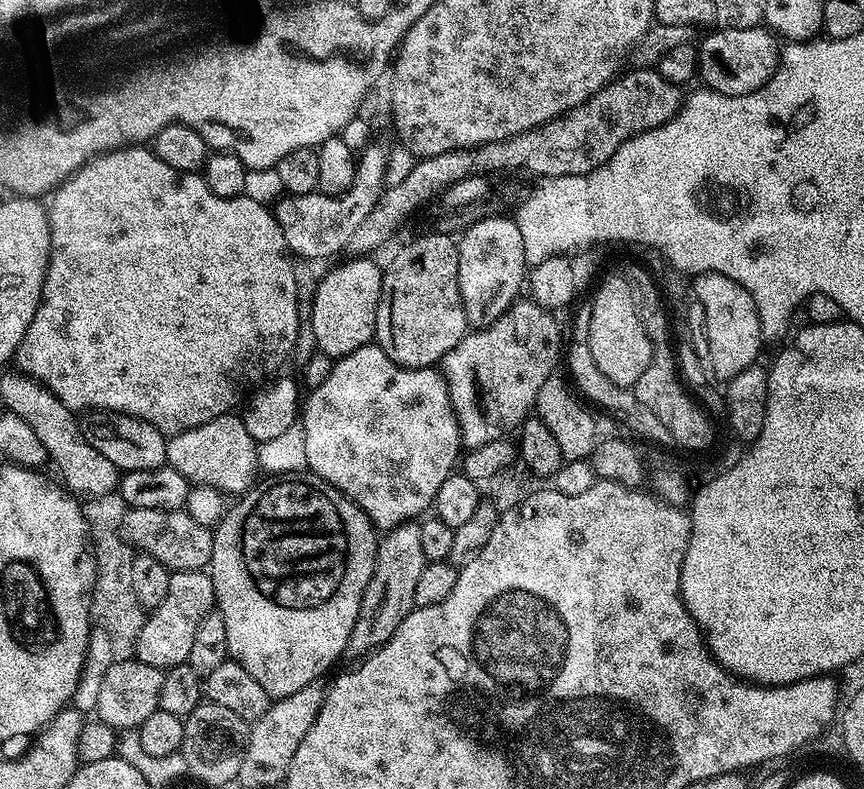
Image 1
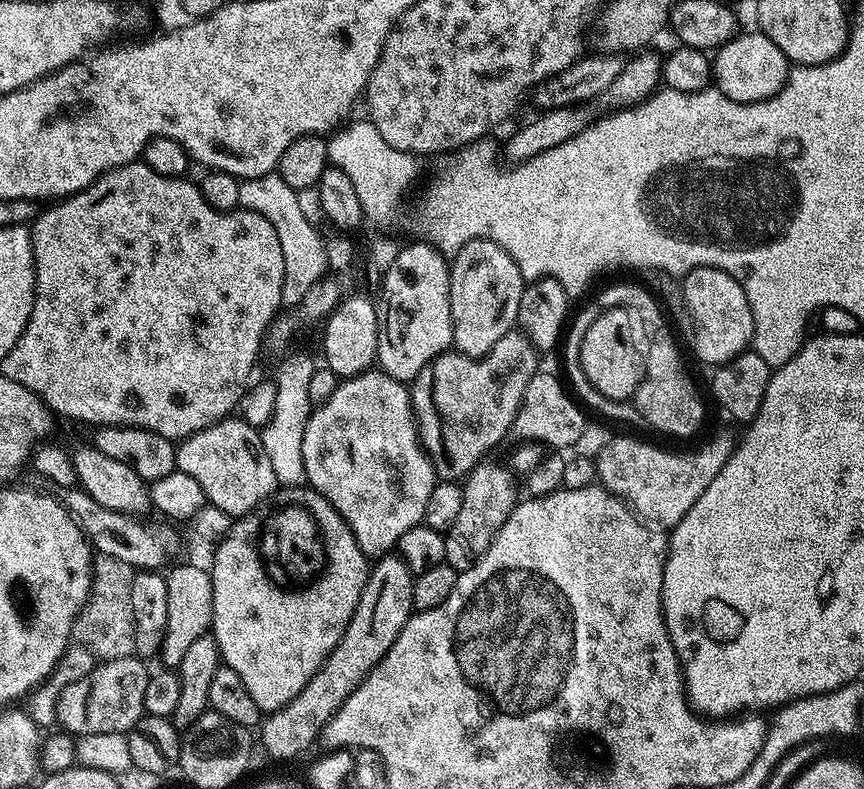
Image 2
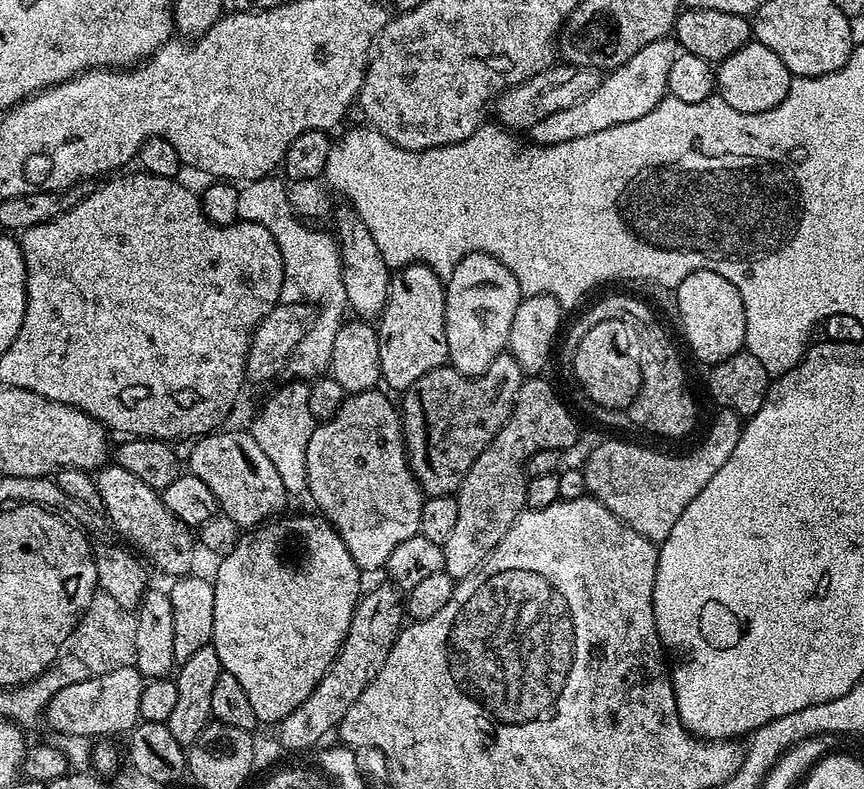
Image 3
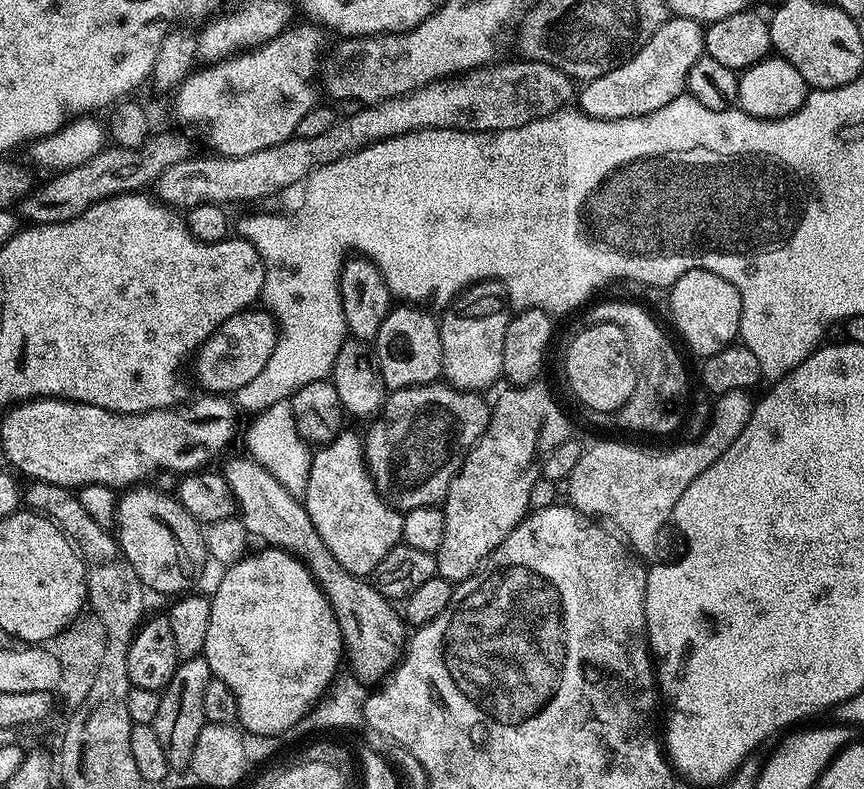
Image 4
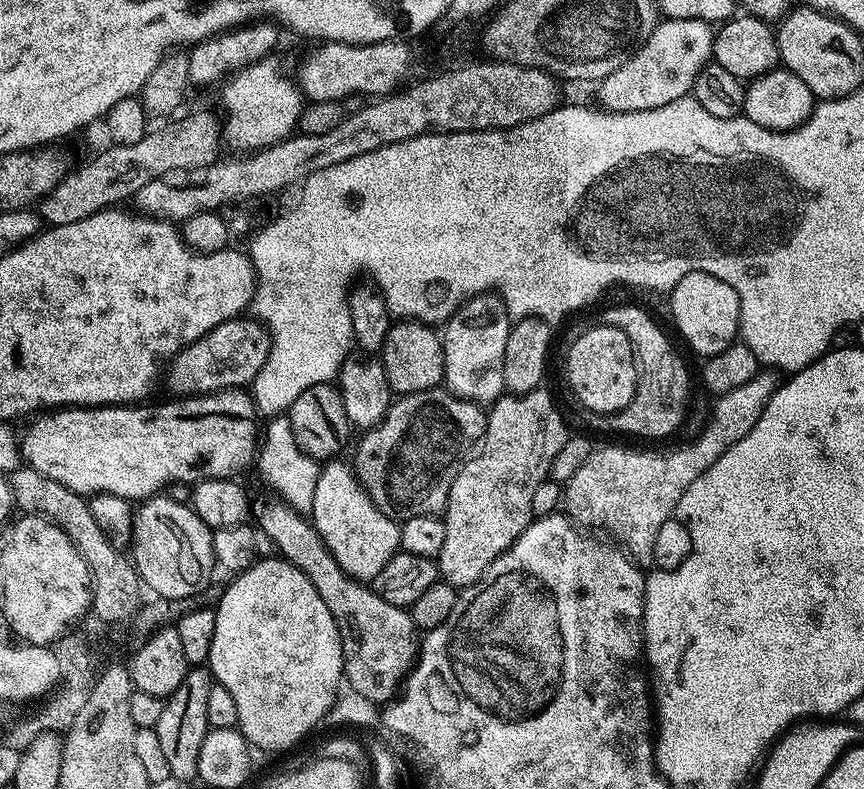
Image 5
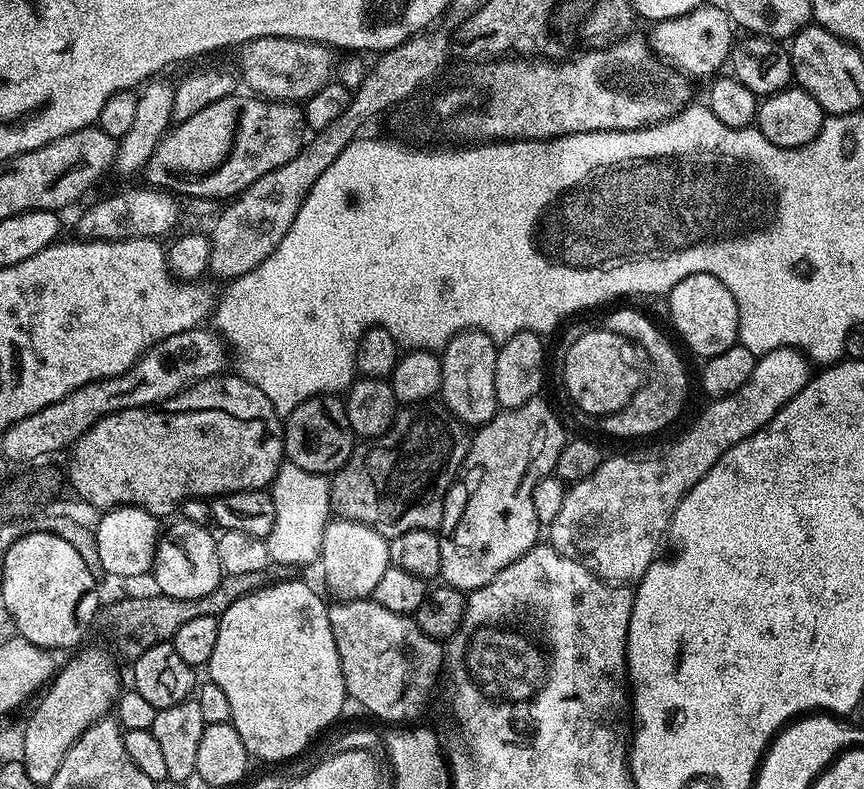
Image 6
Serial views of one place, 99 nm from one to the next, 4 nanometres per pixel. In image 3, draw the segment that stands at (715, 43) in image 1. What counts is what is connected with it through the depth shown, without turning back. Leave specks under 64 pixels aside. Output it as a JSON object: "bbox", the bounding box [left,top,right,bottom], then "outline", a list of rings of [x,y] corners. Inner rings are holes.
{"bbox":[715,42,792,114],"outline":[[[755,42],[744,44],[737,52],[720,60],[715,69],[715,91],[726,102],[726,106],[734,106],[734,110],[746,114],[762,114],[766,110],[774,110],[788,97],[792,88],[791,70],[766,46]]]}

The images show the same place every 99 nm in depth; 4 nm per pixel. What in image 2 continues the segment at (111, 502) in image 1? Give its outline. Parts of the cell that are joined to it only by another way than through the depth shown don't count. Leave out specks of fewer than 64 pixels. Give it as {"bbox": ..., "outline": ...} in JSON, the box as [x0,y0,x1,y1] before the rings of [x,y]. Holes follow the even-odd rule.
{"bbox":[71,555,136,659],"outline":[[[97,555],[93,559],[92,586],[85,602],[75,618],[71,628],[71,641],[77,646],[85,646],[97,659],[102,652],[114,648],[116,657],[133,655],[136,650],[136,627],[134,626],[134,610],[130,610],[130,595],[136,570],[118,558]]]}

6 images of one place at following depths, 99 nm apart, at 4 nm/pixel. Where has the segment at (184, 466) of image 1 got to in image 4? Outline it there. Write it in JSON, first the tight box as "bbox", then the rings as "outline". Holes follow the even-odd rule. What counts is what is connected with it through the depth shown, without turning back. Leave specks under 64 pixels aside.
{"bbox":[222,454,406,686],"outline":[[[244,454],[236,456],[225,468],[222,468],[222,475],[230,486],[232,497],[236,499],[240,521],[246,526],[249,537],[256,539],[257,536],[258,539],[264,540],[260,542],[265,545],[283,548],[304,561],[304,565],[311,570],[312,577],[323,589],[336,614],[336,621],[340,624],[340,632],[344,636],[346,660],[347,663],[348,660],[352,663],[353,675],[359,677],[361,684],[365,686],[379,685],[388,673],[400,663],[400,658],[404,655],[406,647],[406,631],[404,632],[406,624],[401,613],[397,609],[396,612],[392,609],[395,608],[393,601],[378,594],[378,590],[372,587],[365,577],[350,574],[340,565],[338,558],[334,558],[334,554],[330,554],[330,546],[326,546],[326,542],[322,542],[322,534],[318,534],[318,530],[309,518],[303,503],[297,497],[292,496],[290,490],[286,490],[286,486],[282,486],[282,482],[278,482],[278,478],[274,478],[274,474],[266,471],[256,460]]]}

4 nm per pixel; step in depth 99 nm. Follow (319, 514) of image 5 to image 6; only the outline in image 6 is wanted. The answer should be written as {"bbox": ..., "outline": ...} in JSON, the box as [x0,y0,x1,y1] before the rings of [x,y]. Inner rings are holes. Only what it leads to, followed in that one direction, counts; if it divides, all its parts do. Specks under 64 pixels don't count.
{"bbox":[320,518,390,600],"outline":[[[343,518],[329,519],[322,538],[320,560],[324,564],[324,580],[336,600],[366,600],[378,586],[382,574],[390,566],[388,558],[389,537],[378,534],[365,524]]]}

